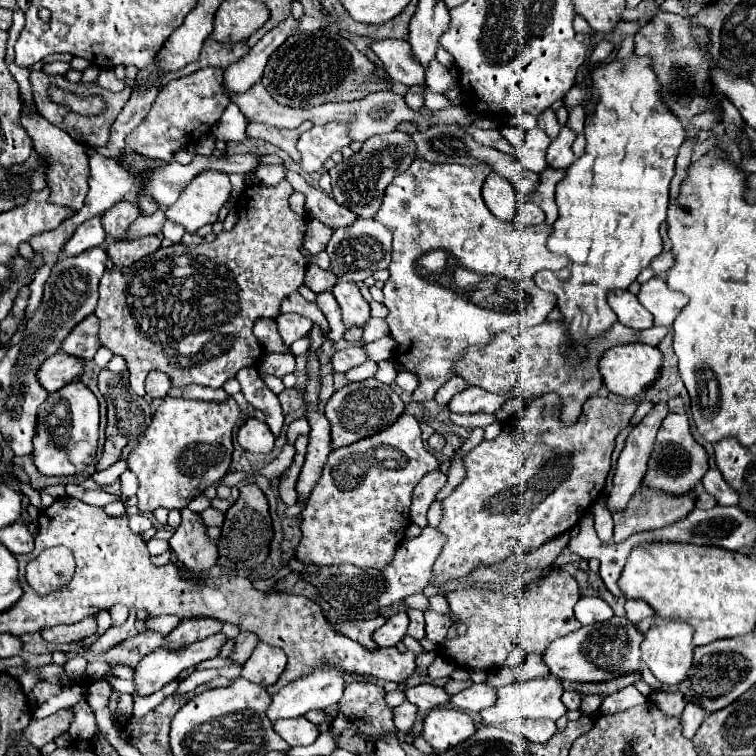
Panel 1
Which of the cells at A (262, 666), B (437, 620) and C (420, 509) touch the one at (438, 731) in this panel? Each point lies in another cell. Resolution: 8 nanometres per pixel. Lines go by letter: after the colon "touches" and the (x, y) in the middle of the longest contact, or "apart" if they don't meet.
A: apart
B: apart
C: apart

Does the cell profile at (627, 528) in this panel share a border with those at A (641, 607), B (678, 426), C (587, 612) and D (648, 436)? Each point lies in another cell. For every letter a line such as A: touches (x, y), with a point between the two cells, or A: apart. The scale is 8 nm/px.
A: apart
B: touches (667, 492)
C: apart
D: touches (629, 499)

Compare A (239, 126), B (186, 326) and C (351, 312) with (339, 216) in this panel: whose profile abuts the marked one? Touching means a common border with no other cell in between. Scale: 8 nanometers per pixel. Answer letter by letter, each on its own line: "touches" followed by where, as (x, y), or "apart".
A: apart
B: touches (289, 183)
C: apart

